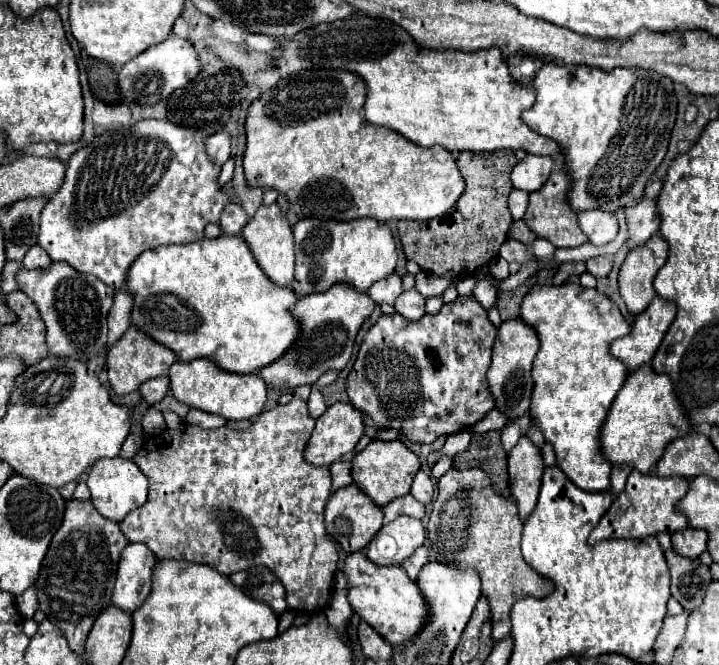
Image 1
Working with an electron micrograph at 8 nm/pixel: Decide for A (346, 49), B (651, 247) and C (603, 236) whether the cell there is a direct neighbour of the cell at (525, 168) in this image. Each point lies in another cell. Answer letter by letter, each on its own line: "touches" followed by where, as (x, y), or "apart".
A: touches (542, 155)
B: apart
C: apart

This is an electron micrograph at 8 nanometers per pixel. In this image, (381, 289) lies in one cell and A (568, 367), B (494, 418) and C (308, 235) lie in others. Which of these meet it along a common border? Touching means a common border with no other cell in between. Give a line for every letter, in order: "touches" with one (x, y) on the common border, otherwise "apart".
A: apart
B: apart
C: touches (379, 280)

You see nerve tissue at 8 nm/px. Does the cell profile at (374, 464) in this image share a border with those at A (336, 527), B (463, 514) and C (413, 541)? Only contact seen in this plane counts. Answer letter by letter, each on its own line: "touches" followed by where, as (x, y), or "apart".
A: touches (367, 494)
B: apart
C: apart

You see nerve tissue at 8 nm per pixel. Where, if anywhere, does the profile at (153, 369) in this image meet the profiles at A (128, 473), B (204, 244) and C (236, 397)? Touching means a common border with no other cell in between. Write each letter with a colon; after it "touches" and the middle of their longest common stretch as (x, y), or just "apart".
A: apart
B: touches (156, 340)
C: touches (171, 365)

